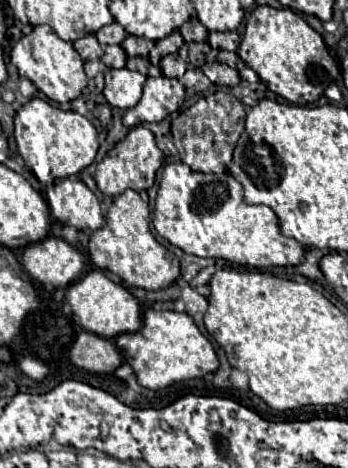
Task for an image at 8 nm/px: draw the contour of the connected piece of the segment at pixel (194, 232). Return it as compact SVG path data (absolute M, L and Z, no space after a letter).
M173 162L163 168L153 226L161 238L187 254L223 258L241 266L297 266L305 254L297 240L281 234L279 218L269 206L251 206L245 202L243 186L229 172L201 174L183 162Z

